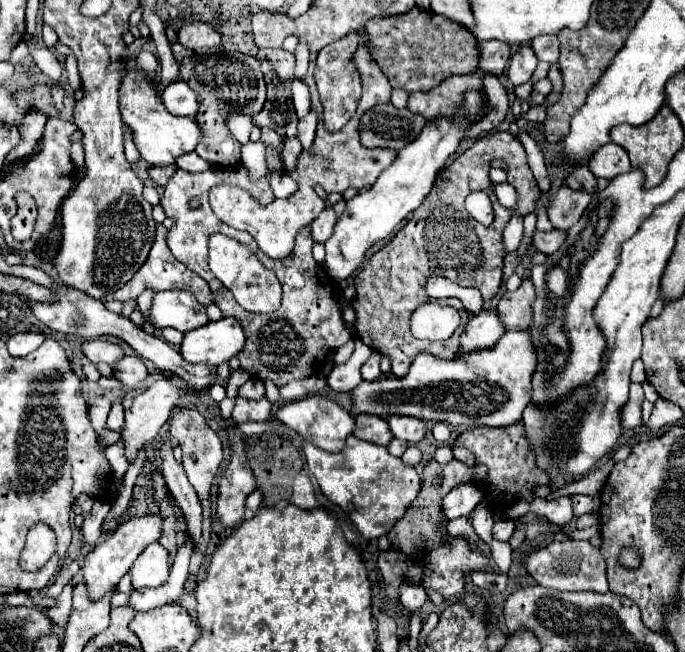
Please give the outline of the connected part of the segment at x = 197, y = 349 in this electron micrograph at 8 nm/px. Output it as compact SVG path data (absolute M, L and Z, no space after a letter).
M221 318L185 334L181 356L187 362L211 362L219 366L243 348L243 330L235 318Z

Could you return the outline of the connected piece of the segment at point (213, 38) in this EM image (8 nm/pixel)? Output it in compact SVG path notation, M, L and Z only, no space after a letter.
M187 22L179 30L179 42L185 48L211 48L221 44L221 36L205 22Z

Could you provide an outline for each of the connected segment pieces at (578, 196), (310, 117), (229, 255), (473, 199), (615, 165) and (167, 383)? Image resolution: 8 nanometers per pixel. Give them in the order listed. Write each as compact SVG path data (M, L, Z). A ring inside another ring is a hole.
M561 186L549 206L549 220L553 228L569 230L589 206L591 196L587 192L575 192L569 186Z
M311 110L305 118L299 120L299 142L303 144L303 150L309 150L315 140L317 130L317 114Z
M211 234L209 238L209 266L215 277L223 282L225 288L233 292L233 296L245 310L267 314L275 312L281 306L282 287L273 270L265 268L259 258L241 242L227 238L223 234ZM247 283L247 286L232 286L232 284Z
M473 192L471 196L467 196L467 212L471 218L475 218L483 226L491 226L493 222L491 200L485 192Z
M605 144L603 148L597 150L597 154L591 158L589 162L589 170L597 176L597 178L607 178L613 180L619 174L625 174L631 170L629 164L629 156L627 152L619 146L619 144Z
M169 378L157 380L155 384L149 386L149 390L145 390L143 394L133 398L133 406L129 410L125 410L125 422L121 426L121 440L125 444L123 448L125 448L127 462L135 462L135 456L139 454L139 450L143 450L147 444L151 444L155 440L161 426L169 420L171 408L177 406L179 398L181 398L181 390L177 388L177 382L169 380Z

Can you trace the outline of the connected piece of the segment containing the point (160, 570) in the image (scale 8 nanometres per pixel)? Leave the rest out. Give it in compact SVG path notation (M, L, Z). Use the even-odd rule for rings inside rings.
M159 542L149 544L129 568L133 590L161 586L169 578L169 570L171 566L167 550Z

